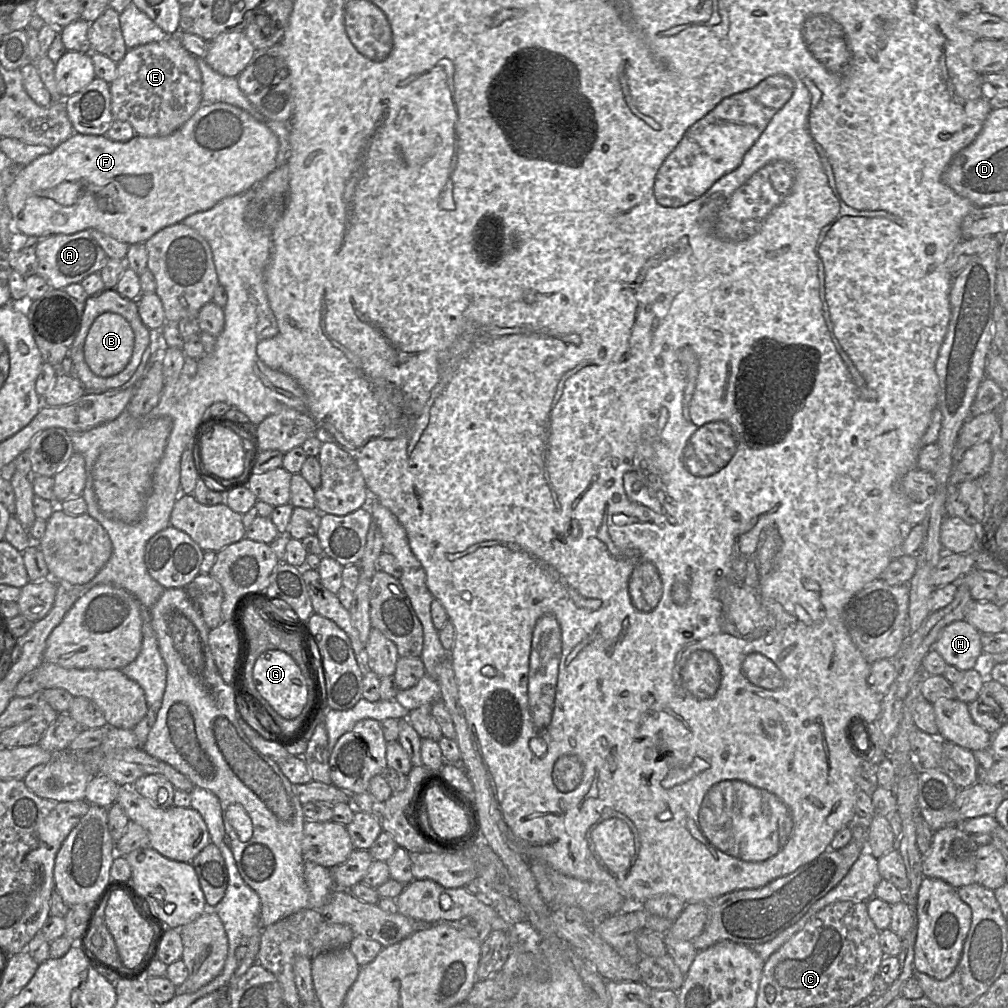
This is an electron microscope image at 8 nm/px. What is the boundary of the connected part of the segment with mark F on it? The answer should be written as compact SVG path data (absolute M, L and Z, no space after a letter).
M226 103L202 104L188 121L167 136L145 137L135 135L127 142L116 142L108 138L107 135L74 133L50 153L39 156L20 169L13 183L6 190L6 206L12 216L12 226L29 238L42 239L57 234L70 235L84 230L97 230L129 246L145 244L149 238L161 229L181 223L194 213L209 210L221 200L242 194L261 182L276 168L278 148L277 136L265 124L256 120L246 111Z

